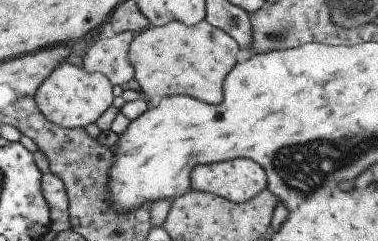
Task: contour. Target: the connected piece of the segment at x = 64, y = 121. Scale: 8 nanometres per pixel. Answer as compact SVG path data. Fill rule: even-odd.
M74 65L56 66L34 92L37 110L43 118L61 128L84 128L94 123L112 103L112 84L101 73L88 73Z

